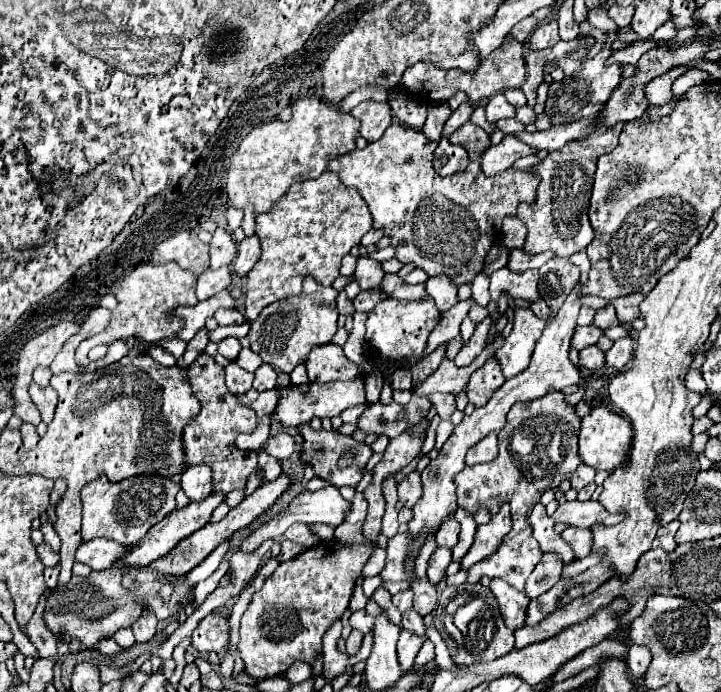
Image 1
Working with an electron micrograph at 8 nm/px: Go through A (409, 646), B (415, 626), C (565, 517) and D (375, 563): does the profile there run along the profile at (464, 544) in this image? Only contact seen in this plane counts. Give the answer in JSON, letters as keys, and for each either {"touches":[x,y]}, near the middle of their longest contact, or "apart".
{"A":"apart","B":"apart","C":"apart","D":"apart"}

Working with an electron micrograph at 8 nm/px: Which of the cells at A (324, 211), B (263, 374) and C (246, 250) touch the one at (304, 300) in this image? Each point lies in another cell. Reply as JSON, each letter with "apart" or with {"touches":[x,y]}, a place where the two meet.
{"A":{"touches":[315,280]},"B":{"touches":[271,365]},"C":"apart"}

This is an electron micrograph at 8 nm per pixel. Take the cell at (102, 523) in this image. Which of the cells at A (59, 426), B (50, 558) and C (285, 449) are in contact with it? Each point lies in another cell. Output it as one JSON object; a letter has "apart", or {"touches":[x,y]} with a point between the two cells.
{"A":{"touches":[115,481]},"B":"apart","C":"apart"}

